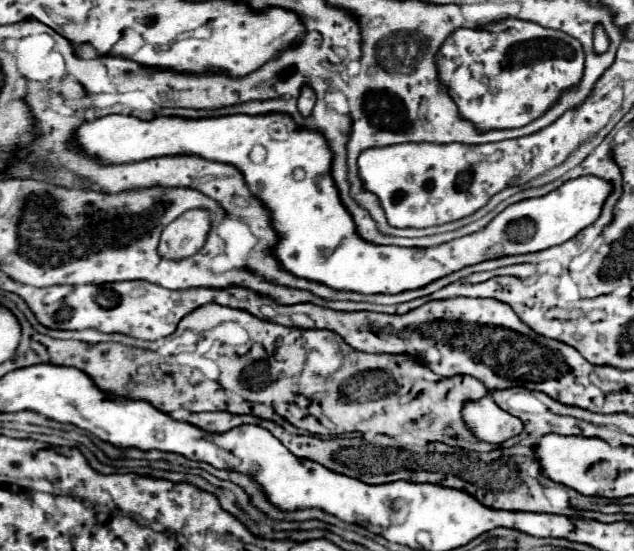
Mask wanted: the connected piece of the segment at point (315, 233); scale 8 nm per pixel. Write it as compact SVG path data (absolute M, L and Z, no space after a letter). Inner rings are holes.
M106 115L82 123L72 135L70 149L80 151L100 165L198 155L208 161L236 167L244 175L246 185L252 187L256 199L270 213L270 227L278 235L270 253L282 269L294 277L316 281L336 291L356 293L402 293L408 289L420 289L440 277L486 259L536 253L560 245L598 219L600 209L612 191L608 181L594 175L570 179L548 195L524 199L506 207L482 231L428 249L408 249L366 243L356 235L352 217L342 207L338 189L330 177L332 155L324 135L298 127L288 115L228 115L196 121L180 117L142 121L132 115ZM254 145L264 145L266 149L266 159L262 163L254 163L248 157ZM296 169L304 171L304 179L294 179Z

